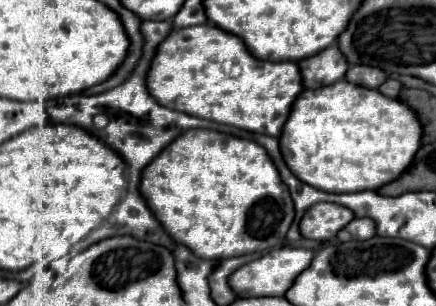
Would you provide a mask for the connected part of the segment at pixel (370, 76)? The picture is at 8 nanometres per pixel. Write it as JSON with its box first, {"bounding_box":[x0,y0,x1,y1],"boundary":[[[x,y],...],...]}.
{"bounding_box":[344,66,386,88],"boundary":[[[350,66],[346,76],[344,76],[350,84],[356,86],[364,86],[364,88],[378,88],[384,80],[386,80],[386,72],[382,72],[380,68],[370,68],[370,66]]]}

